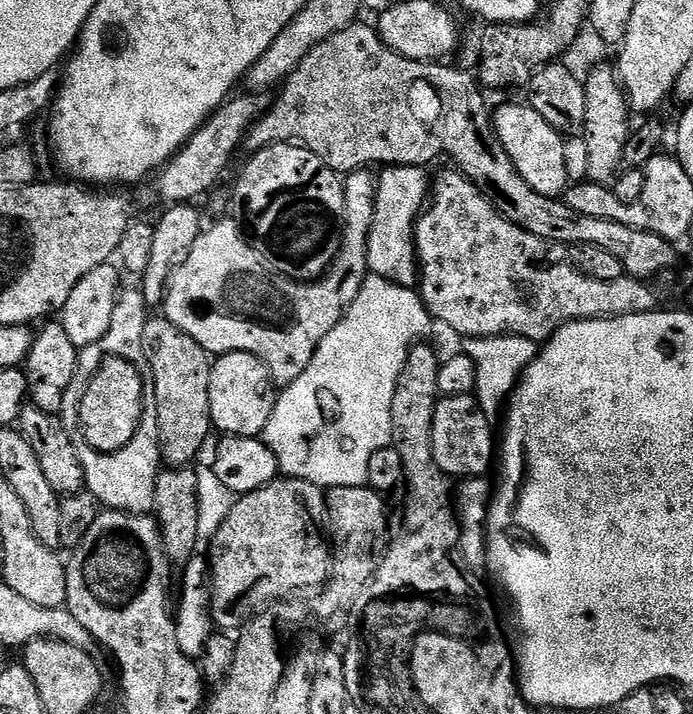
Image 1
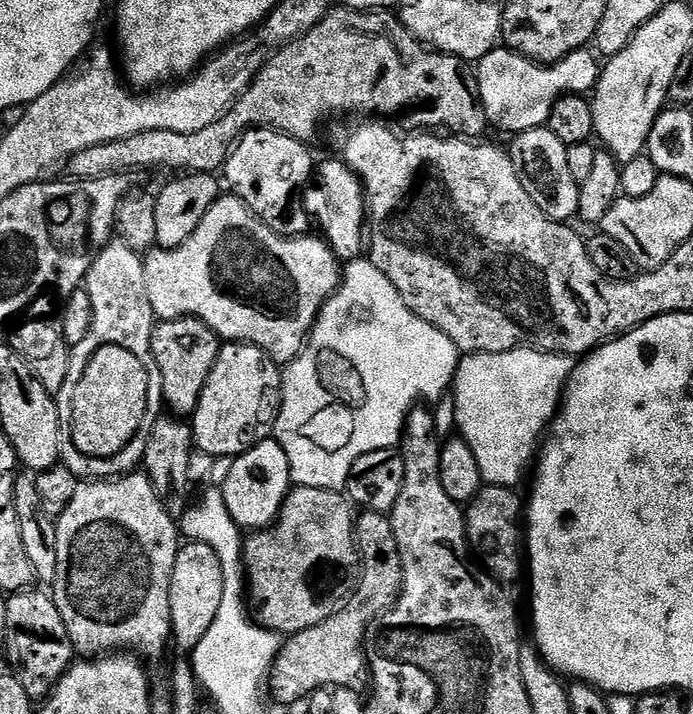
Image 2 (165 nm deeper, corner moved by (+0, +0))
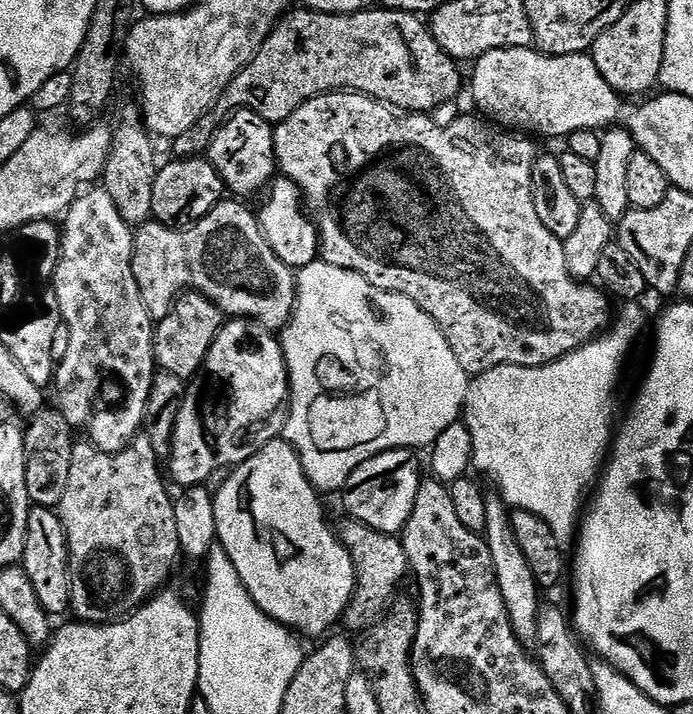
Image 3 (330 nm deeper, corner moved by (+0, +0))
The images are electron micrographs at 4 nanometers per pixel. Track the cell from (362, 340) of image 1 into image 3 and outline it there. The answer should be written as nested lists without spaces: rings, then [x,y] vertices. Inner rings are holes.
[[[318,258],[312,264],[299,269],[296,277],[296,290],[298,293],[296,308],[282,329],[284,361],[288,364],[290,385],[290,403],[287,405],[287,408],[289,407],[288,421],[284,424],[284,432],[282,428],[282,436],[295,450],[296,457],[300,459],[304,467],[304,473],[308,476],[309,482],[316,487],[317,492],[321,494],[339,493],[346,486],[350,474],[354,470],[358,470],[358,466],[362,466],[362,462],[374,458],[379,452],[389,452],[395,448],[427,449],[436,441],[438,434],[442,434],[442,430],[446,430],[446,426],[455,424],[461,419],[470,377],[462,370],[450,342],[444,337],[444,331],[414,301],[397,292],[378,290],[378,286],[371,284],[362,274],[342,270],[342,266],[328,264],[323,258]]]

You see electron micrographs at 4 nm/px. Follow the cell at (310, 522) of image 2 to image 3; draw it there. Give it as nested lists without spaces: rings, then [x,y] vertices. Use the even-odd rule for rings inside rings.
[[[344,518],[344,521],[338,524],[338,535],[356,567],[356,593],[350,598],[348,608],[344,611],[342,624],[349,628],[349,633],[363,634],[385,619],[398,595],[396,587],[404,579],[409,579],[410,569],[404,541],[399,535],[379,532],[366,526],[361,520],[351,518]]]

